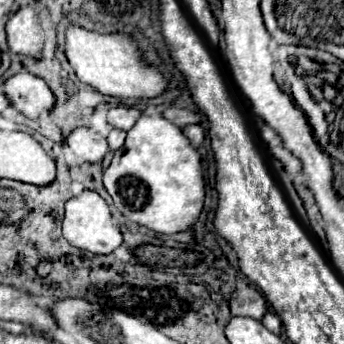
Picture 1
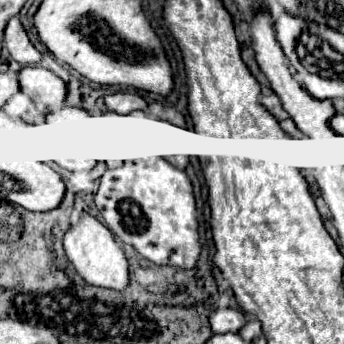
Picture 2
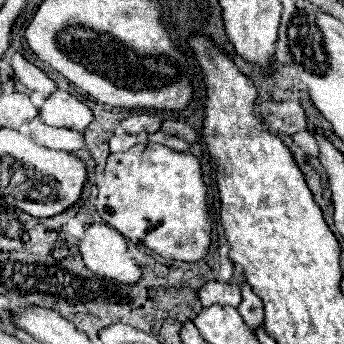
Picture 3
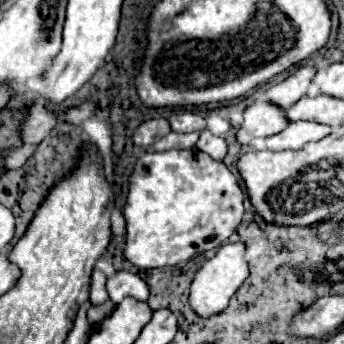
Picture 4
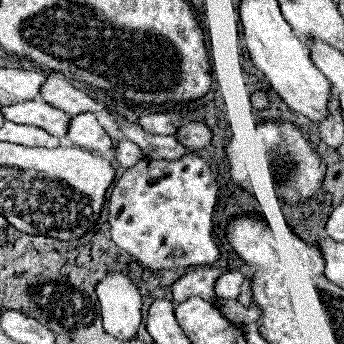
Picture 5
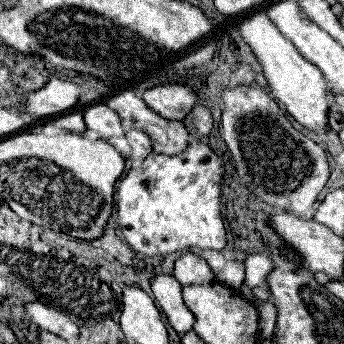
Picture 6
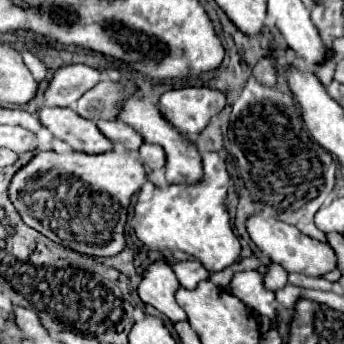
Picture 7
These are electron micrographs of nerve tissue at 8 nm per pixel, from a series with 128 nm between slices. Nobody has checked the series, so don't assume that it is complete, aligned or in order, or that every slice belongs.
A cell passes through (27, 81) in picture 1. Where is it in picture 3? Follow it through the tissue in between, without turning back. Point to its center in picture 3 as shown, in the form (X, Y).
(64, 111)

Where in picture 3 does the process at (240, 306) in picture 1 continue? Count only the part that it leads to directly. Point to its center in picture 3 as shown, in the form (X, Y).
(214, 293)

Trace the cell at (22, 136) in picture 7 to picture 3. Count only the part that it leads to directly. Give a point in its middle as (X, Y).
(55, 139)

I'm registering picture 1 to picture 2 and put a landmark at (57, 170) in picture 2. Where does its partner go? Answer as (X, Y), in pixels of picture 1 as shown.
(65, 153)

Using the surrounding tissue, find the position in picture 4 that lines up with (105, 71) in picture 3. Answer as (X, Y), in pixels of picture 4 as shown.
(238, 71)

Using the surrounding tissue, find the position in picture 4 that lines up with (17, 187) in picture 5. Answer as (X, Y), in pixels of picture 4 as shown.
(321, 185)

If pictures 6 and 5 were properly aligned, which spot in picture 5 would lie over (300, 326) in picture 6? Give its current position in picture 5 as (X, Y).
(293, 337)

